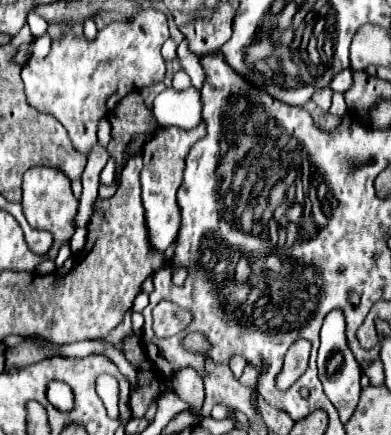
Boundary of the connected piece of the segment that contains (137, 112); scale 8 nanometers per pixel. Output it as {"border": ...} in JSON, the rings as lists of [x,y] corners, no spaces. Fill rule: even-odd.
{"border":[[[132,92],[132,94],[124,96],[116,104],[116,108],[112,110],[110,122],[112,122],[112,140],[108,144],[108,152],[116,162],[116,172],[114,172],[116,178],[114,178],[114,182],[110,186],[104,186],[104,184],[100,186],[100,192],[98,192],[100,198],[110,198],[116,192],[118,176],[120,176],[120,172],[124,168],[126,158],[128,158],[126,148],[132,142],[132,138],[138,136],[138,134],[148,136],[150,130],[156,124],[150,110],[146,108],[140,92]]]}

